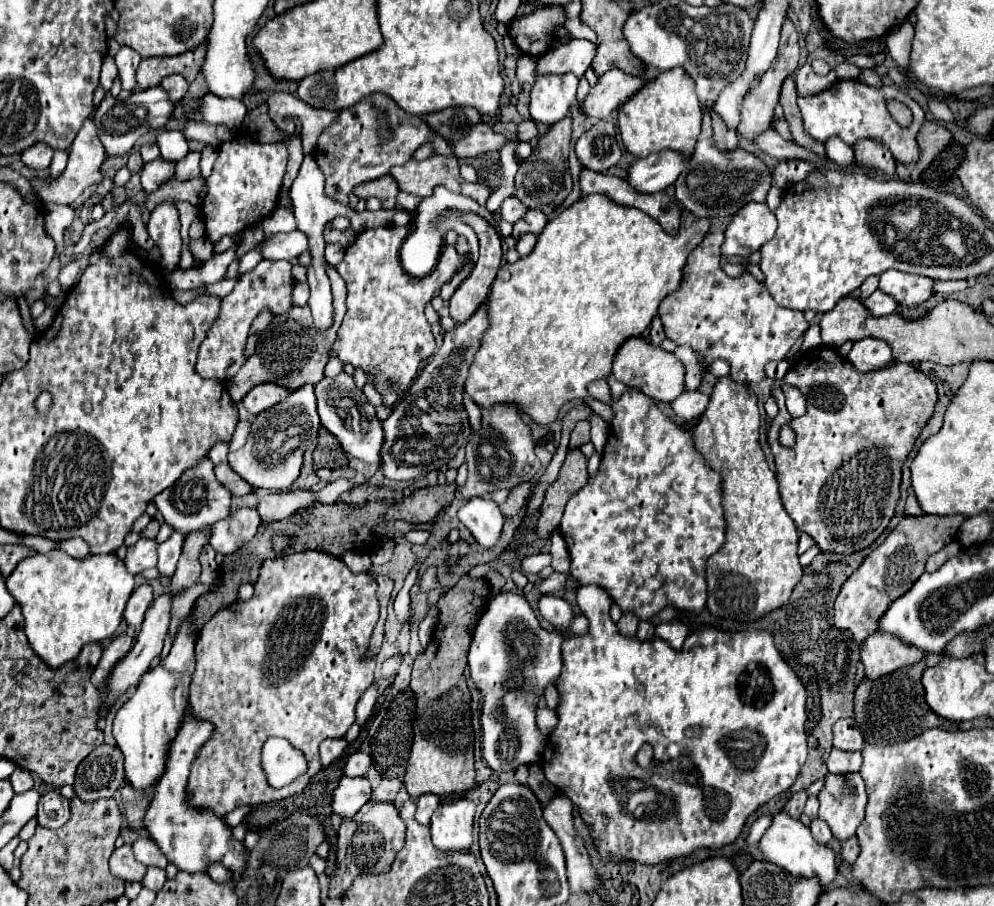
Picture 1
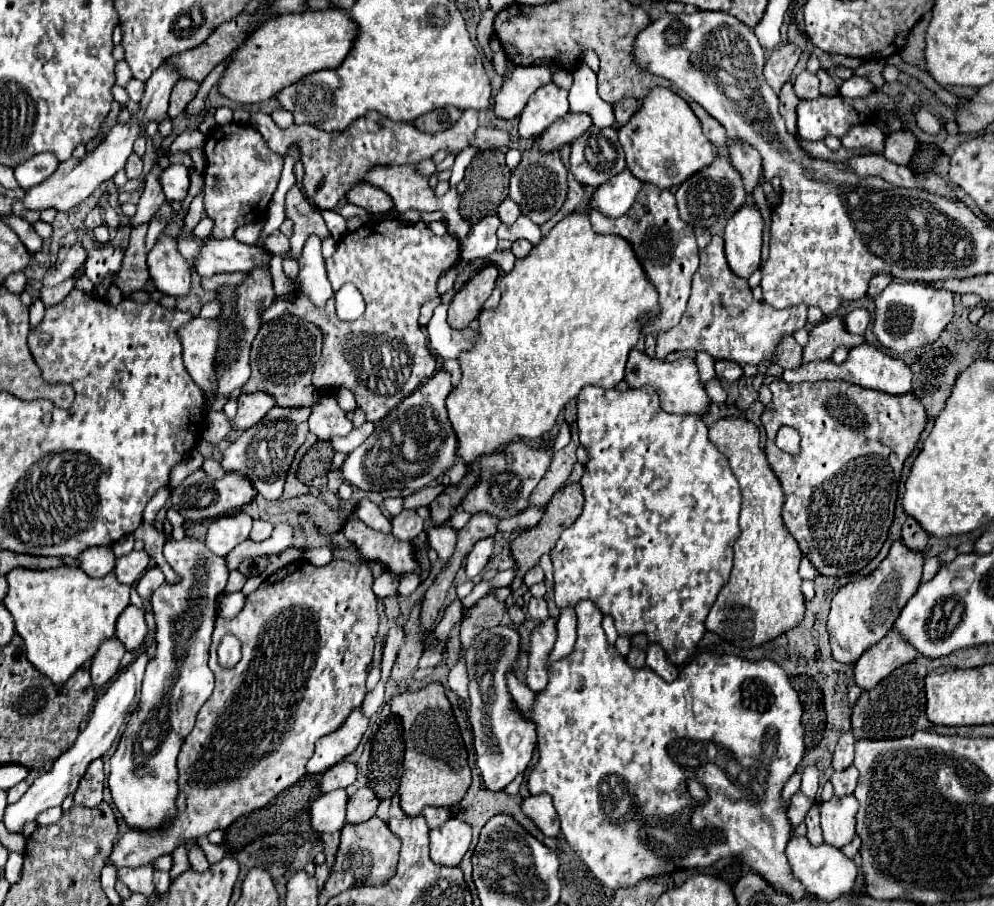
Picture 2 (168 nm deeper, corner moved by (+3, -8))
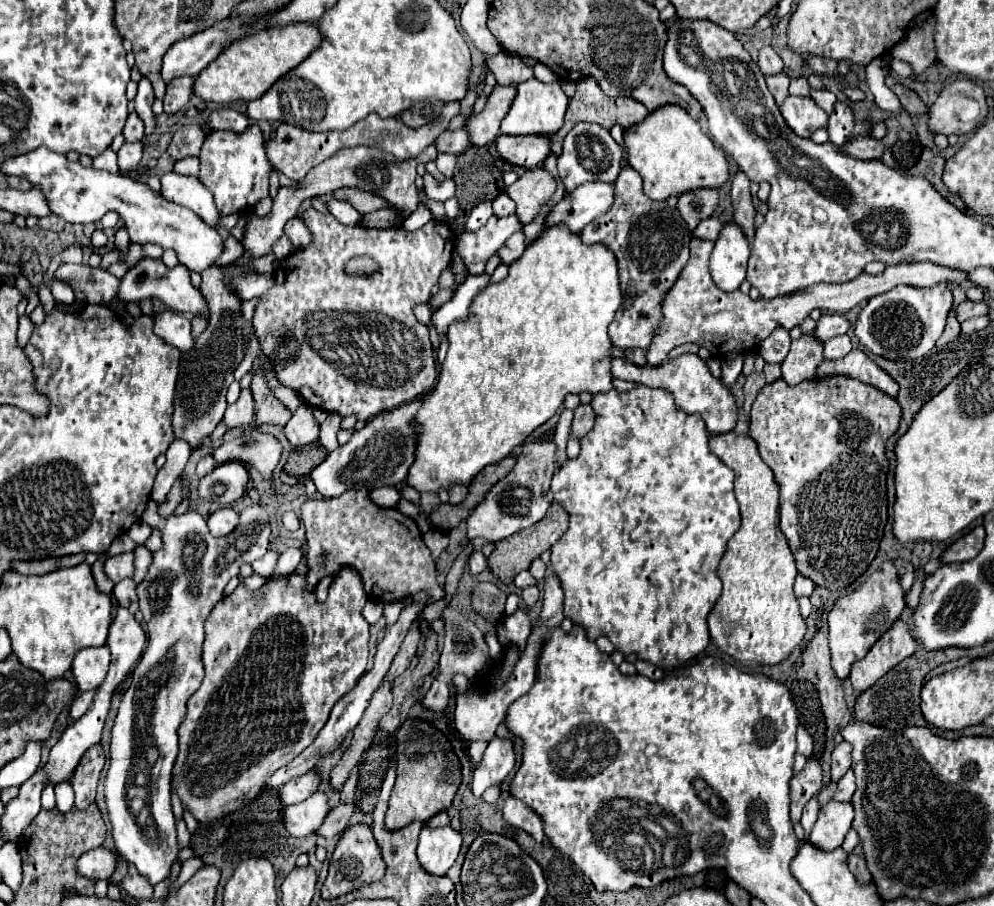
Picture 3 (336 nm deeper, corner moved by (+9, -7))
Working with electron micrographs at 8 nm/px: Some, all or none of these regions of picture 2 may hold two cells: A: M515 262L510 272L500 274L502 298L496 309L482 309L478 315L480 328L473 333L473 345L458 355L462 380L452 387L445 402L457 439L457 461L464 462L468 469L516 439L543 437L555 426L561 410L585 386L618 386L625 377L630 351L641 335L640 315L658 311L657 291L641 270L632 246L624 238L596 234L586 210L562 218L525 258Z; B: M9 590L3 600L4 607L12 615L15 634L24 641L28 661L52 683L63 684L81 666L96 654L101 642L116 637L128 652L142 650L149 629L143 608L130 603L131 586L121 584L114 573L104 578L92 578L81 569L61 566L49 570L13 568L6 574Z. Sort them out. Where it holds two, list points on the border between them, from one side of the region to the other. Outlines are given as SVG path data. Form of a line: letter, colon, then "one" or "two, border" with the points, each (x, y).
A: one
B: two, border (130, 604), (119, 614), (115, 622), (115, 636)

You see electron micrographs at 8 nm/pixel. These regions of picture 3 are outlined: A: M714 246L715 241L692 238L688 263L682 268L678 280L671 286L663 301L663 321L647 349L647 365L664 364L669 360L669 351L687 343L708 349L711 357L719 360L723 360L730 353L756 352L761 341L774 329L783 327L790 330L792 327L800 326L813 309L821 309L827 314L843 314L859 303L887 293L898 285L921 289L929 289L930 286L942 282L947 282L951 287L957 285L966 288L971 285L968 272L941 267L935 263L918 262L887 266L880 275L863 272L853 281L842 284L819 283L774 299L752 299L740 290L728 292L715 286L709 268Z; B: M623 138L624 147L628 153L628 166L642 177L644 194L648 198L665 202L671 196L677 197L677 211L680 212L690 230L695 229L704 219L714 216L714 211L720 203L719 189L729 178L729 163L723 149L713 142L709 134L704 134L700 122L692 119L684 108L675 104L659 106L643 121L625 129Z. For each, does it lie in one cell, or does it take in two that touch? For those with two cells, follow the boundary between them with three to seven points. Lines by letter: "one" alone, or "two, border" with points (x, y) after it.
A: one
B: two, border (719, 188), (698, 187), (683, 192), (677, 197)

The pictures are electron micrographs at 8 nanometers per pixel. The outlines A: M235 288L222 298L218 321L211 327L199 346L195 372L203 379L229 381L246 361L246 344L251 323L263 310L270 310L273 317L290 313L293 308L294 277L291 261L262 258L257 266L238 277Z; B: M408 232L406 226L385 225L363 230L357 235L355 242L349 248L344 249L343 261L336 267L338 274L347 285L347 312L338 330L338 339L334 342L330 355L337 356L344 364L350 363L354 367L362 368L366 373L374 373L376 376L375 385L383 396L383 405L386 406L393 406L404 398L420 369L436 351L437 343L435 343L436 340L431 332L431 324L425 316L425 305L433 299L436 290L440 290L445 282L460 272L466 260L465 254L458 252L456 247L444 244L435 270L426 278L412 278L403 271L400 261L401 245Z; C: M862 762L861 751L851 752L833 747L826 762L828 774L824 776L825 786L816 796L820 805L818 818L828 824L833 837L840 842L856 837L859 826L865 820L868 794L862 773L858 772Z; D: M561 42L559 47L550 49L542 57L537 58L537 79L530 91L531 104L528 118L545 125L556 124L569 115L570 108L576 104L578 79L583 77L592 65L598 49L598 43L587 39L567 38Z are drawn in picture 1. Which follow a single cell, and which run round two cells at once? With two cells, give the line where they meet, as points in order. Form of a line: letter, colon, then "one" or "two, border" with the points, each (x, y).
A: one
B: one
C: two, border (857, 771), (846, 773), (828, 772)
D: two, border (537, 75), (570, 72), (577, 79)

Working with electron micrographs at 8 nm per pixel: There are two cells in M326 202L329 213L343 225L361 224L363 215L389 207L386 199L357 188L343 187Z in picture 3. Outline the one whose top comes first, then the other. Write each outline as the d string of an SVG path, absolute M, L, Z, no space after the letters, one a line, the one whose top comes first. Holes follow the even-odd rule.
M343 187L338 189L333 197L350 203L362 216L389 207L386 199L357 188Z
M332 198L326 202L326 207L329 213L343 225L358 225L362 222L363 216L348 202Z

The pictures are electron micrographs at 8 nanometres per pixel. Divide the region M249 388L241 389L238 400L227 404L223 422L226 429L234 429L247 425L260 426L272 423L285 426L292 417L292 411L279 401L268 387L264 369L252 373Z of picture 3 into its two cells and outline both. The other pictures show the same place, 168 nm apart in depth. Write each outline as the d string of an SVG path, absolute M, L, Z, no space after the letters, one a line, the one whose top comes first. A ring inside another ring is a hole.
M258 369L252 373L250 389L255 402L255 426L272 423L277 426L285 426L292 417L292 411L279 401L268 387L264 369Z
M250 388L241 389L238 400L227 404L223 420L227 430L255 424L255 402Z

